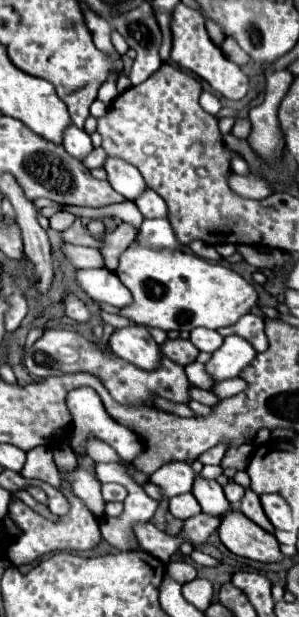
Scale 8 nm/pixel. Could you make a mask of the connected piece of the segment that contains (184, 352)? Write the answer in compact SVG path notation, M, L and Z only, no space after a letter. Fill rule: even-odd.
M176 338L176 340L166 340L162 344L162 354L168 356L172 362L176 362L180 366L188 366L196 360L198 350L194 348L194 344L190 340Z

